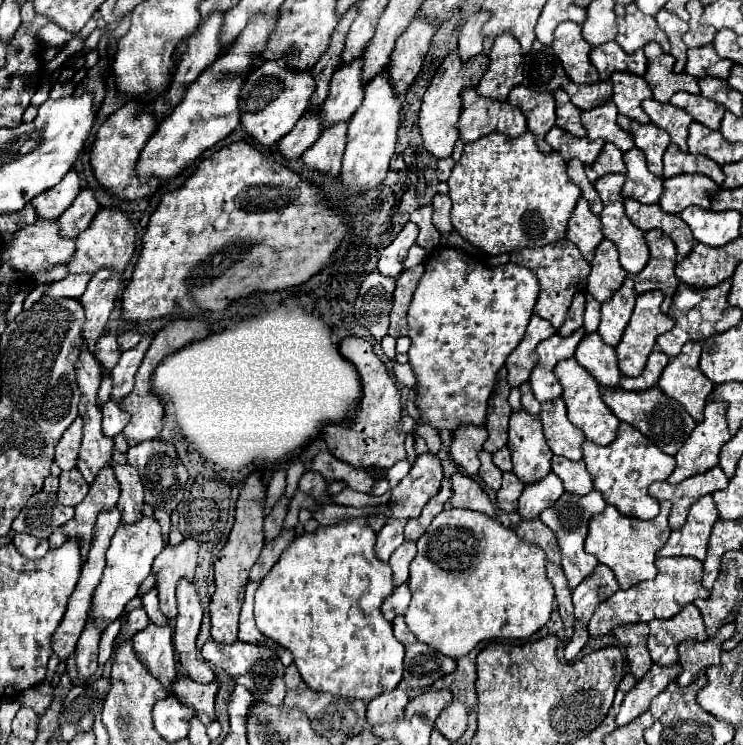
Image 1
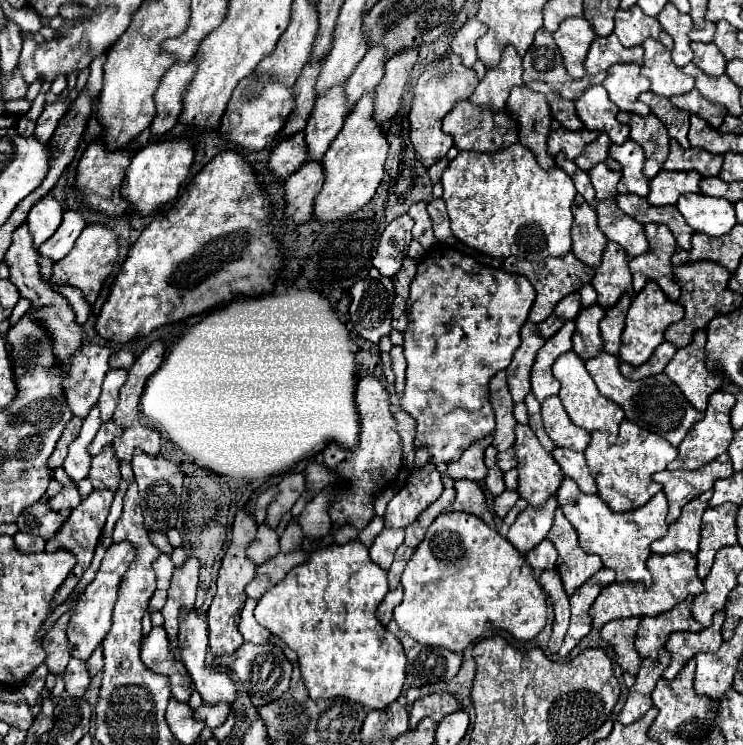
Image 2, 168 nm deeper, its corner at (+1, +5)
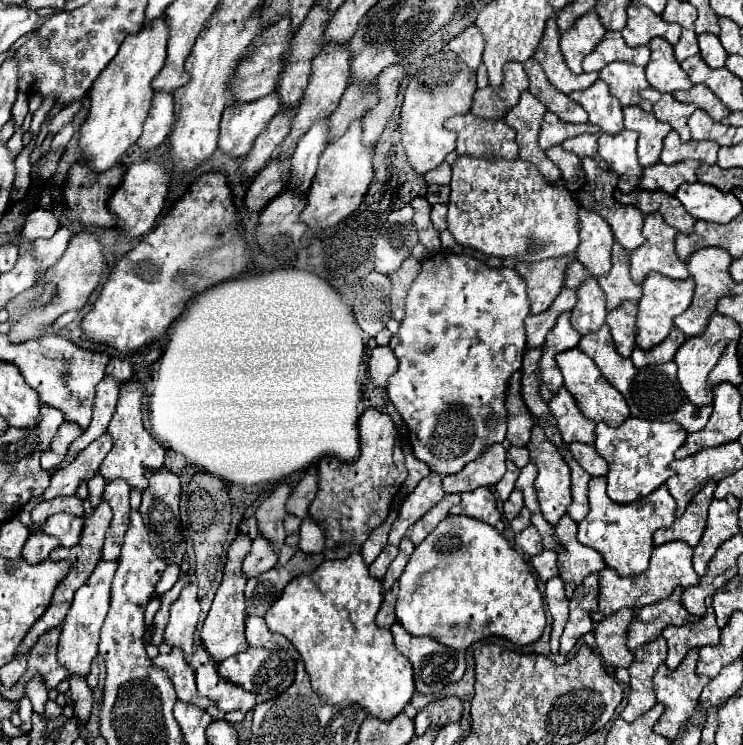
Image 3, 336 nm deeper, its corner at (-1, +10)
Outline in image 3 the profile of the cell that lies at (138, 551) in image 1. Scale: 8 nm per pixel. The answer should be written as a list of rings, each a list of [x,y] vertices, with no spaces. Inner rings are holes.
[[[101,560],[97,564],[95,572],[89,576],[89,580],[75,592],[71,610],[61,626],[61,640],[59,640],[59,648],[57,648],[57,660],[69,672],[69,676],[85,678],[89,674],[91,660],[97,656],[99,632],[101,632],[103,620],[109,610],[109,590],[111,590],[111,580],[113,580],[115,568],[117,568],[117,562]]]

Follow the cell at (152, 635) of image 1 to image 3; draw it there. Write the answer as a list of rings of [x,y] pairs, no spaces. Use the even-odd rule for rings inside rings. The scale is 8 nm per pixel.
[[[173,648],[169,654],[159,654],[153,664],[157,668],[163,668],[177,692],[177,698],[181,702],[189,702],[193,706],[199,706],[201,710],[205,710],[209,704],[213,704],[209,698],[199,698],[197,686],[195,686],[195,674],[193,670],[187,666],[187,662],[183,660],[183,652],[179,652],[179,648]]]

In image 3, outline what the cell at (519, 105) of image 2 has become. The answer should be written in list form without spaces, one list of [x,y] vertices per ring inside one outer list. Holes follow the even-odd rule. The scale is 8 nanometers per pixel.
[[[523,92],[517,106],[511,108],[511,112],[507,112],[503,122],[507,122],[517,132],[519,158],[535,164],[541,176],[545,178],[545,182],[555,184],[559,182],[559,168],[555,168],[555,164],[547,160],[545,152],[539,148],[537,142],[545,110],[547,108],[535,96],[531,96],[531,92]]]

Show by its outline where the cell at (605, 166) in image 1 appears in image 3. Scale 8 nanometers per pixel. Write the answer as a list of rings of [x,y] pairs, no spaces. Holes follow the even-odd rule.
[[[581,134],[581,136],[565,140],[561,146],[565,150],[577,154],[579,158],[585,158],[585,156],[593,158],[599,164],[599,168],[607,168],[607,162],[603,162],[603,158],[597,152],[597,138],[599,138],[599,134]]]

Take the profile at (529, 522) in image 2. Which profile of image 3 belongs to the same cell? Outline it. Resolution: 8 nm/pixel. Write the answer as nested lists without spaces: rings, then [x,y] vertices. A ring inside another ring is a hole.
[[[529,526],[529,528],[525,528],[523,532],[519,532],[519,534],[515,536],[515,544],[517,544],[517,548],[521,548],[523,552],[527,552],[527,554],[531,554],[531,556],[543,552],[541,534],[537,532],[535,526]]]

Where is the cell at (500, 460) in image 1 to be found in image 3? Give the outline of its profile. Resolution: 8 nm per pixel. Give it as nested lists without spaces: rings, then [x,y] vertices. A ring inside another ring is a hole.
[[[511,446],[511,448],[509,448],[509,460],[513,460],[517,468],[523,468],[523,466],[529,462],[529,450],[527,450],[527,448]]]

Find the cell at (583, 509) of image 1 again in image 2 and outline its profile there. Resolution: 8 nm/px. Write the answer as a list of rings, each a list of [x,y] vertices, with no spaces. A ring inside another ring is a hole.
[[[557,509],[557,517],[553,521],[553,527],[547,535],[557,551],[557,571],[563,579],[563,587],[567,595],[573,595],[573,591],[587,581],[591,575],[595,575],[601,569],[601,559],[597,555],[587,555],[577,541],[577,531],[575,527],[567,521],[561,509]]]

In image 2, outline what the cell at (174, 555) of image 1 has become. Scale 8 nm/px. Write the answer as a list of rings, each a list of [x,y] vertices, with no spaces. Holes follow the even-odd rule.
[[[187,557],[181,567],[173,569],[173,579],[167,593],[167,603],[161,609],[165,617],[165,631],[173,639],[173,645],[177,647],[177,617],[179,607],[193,609],[195,603],[195,591],[197,591],[197,577],[199,577],[199,561],[197,557]]]

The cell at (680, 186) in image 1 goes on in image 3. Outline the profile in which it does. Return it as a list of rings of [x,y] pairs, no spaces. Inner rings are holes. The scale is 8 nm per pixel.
[[[683,160],[677,164],[663,164],[657,162],[653,166],[643,168],[643,174],[639,178],[639,188],[643,190],[663,190],[667,194],[675,194],[675,190],[683,184],[683,182],[695,182],[695,170],[697,170],[697,162],[695,160]]]

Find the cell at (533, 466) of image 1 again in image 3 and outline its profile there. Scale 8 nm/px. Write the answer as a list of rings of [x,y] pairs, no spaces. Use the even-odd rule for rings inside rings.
[[[541,426],[533,428],[527,448],[531,462],[539,468],[535,488],[541,512],[549,524],[559,524],[571,504],[571,470],[559,450],[547,440]]]

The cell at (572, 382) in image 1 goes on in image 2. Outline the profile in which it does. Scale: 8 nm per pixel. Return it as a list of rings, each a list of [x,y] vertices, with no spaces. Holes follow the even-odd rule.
[[[573,351],[563,353],[563,355],[557,357],[557,361],[553,363],[553,375],[561,381],[559,397],[561,397],[563,405],[565,405],[567,415],[571,417],[571,421],[573,421],[577,427],[581,427],[581,429],[585,429],[585,431],[597,431],[597,429],[599,429],[599,431],[605,431],[605,433],[609,433],[609,435],[617,435],[619,423],[621,423],[623,417],[625,417],[625,415],[623,415],[623,409],[621,409],[617,403],[609,401],[607,397],[603,397],[603,395],[597,391],[597,387],[595,387],[591,375],[589,375],[589,371],[585,369],[585,361],[583,361],[581,357],[577,357]]]

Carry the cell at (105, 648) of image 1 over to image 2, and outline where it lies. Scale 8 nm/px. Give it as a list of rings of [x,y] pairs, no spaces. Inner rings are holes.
[[[99,645],[99,647],[91,653],[91,657],[87,659],[87,667],[89,667],[91,677],[97,675],[97,673],[103,669],[103,647],[101,647],[101,645]]]

